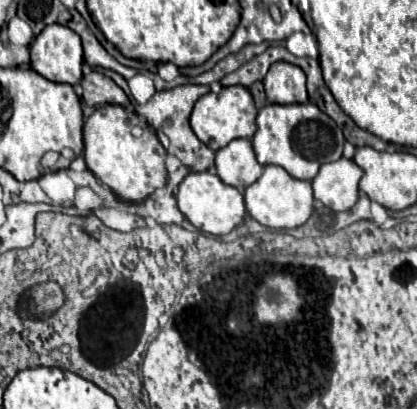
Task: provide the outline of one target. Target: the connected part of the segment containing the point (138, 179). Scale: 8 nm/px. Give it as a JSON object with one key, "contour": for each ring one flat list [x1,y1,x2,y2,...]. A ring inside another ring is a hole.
{"contour":[[101,104,83,124,83,158,93,176,109,186,123,202,141,202,157,188,165,186,167,152,161,146,157,132,135,112,127,112,117,104],[141,126,143,134,133,136,131,128]]}

